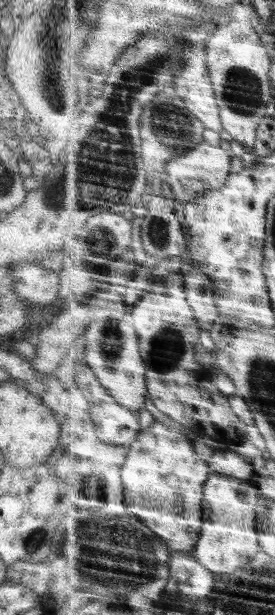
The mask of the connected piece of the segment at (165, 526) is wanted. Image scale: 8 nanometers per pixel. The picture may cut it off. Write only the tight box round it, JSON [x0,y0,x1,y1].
[123,421,212,550]

